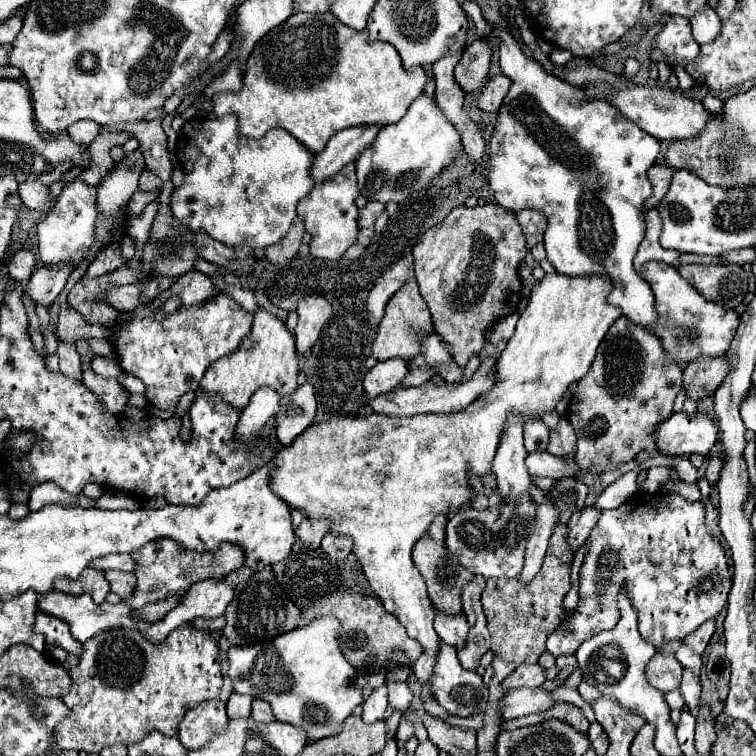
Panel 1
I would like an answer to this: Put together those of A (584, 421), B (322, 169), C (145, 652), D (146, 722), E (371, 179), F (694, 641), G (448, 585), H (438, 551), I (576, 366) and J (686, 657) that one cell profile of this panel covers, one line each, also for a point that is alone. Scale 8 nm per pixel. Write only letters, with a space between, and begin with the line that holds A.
A
B
C D
E
F
G H
I
J

